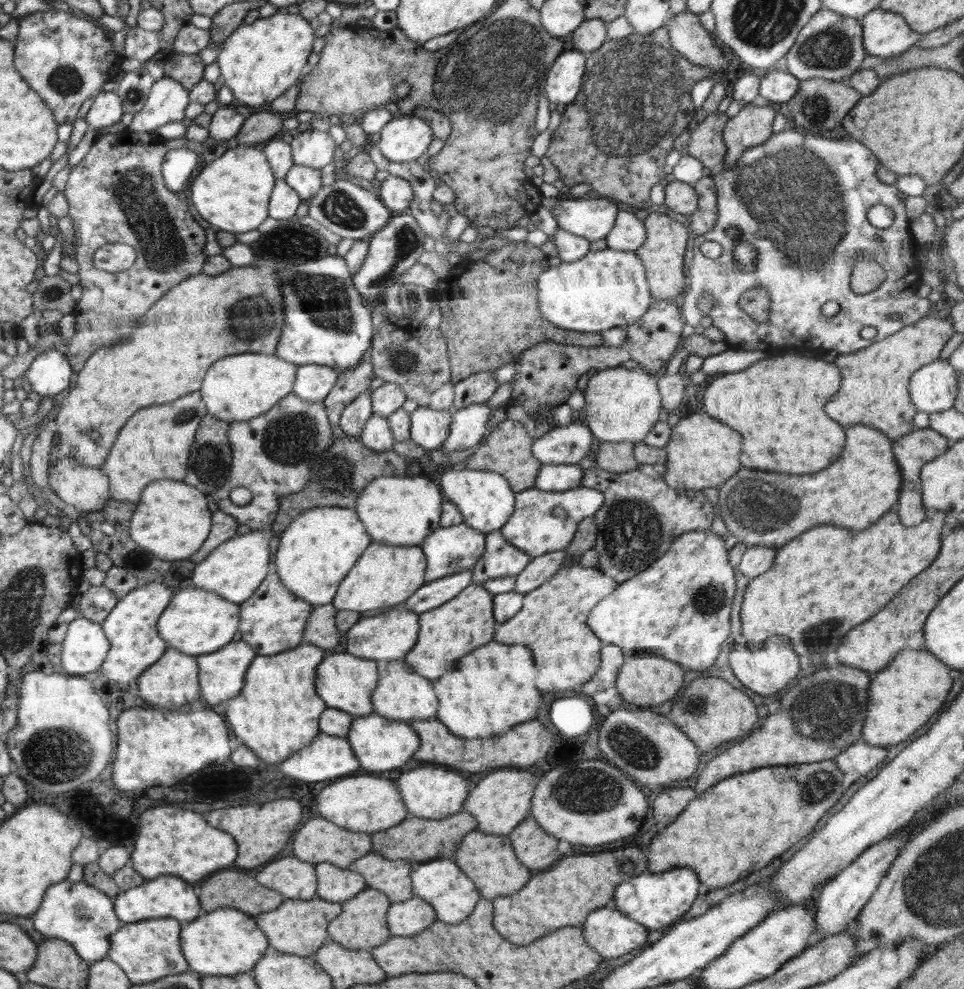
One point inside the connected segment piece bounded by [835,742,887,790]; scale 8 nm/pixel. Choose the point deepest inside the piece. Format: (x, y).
(859, 759)

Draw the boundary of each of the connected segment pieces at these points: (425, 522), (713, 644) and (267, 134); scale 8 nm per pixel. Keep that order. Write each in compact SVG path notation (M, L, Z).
M404 474L402 476L382 476L382 478L372 480L360 494L356 510L358 510L358 518L366 526L372 540L379 543L386 542L389 545L414 546L421 544L424 538L441 526L439 520L441 519L442 505L442 493L439 485L433 484L430 479L422 478L420 475L412 478Z
M690 530L678 537L670 550L658 558L650 568L636 574L636 578L620 584L608 598L594 606L588 618L590 630L606 644L618 644L624 656L658 654L684 668L706 670L722 652L724 640L731 634L730 614L736 594L734 570L729 564L725 542L711 530Z
M258 112L251 114L236 133L237 145L262 146L280 132L287 115Z

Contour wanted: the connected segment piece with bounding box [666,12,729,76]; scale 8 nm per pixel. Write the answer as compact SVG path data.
M674 14L666 28L671 45L692 64L711 68L716 76L716 72L726 70L726 66L729 66L721 45L717 45L710 32L702 27L698 14Z

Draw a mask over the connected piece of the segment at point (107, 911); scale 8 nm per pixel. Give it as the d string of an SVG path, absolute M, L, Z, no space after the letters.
M67 879L57 882L47 889L40 908L32 914L34 928L45 937L61 938L70 942L79 957L90 964L104 959L111 948L111 938L125 922L114 914L112 898L98 887L83 880L70 882Z

